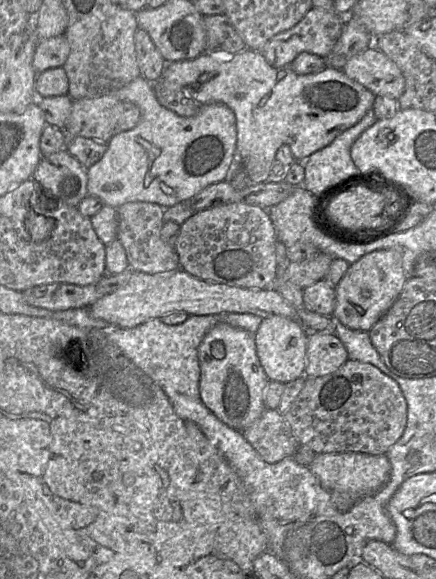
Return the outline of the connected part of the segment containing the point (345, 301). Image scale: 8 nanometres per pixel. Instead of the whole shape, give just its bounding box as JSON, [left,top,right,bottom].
[332,248,406,332]

